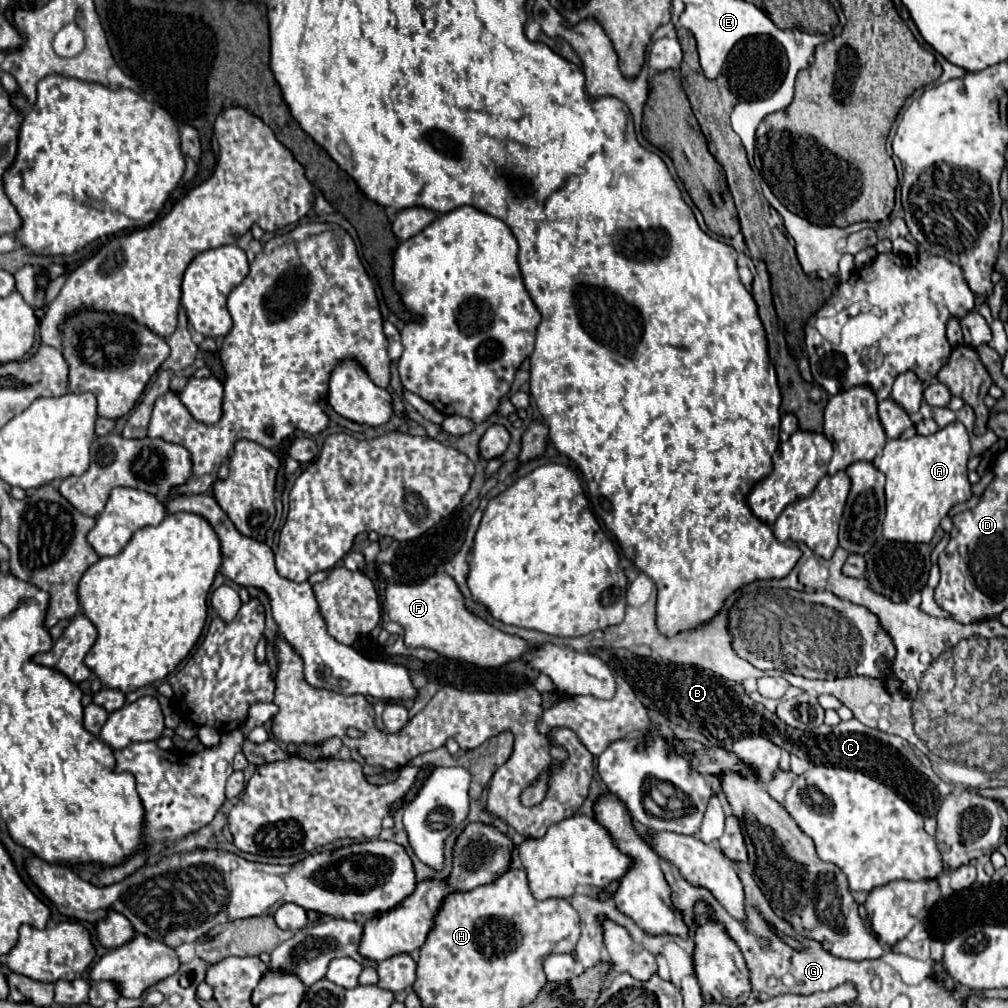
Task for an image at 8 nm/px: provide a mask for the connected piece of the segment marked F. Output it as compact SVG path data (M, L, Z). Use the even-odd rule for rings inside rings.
M435 572L417 582L401 584L387 582L385 586L385 610L391 622L403 626L405 646L407 648L429 648L439 652L441 656L465 660L469 664L481 668L497 668L507 664L509 660L519 658L529 652L529 646L523 638L505 634L485 620L473 616L463 602L463 596L455 584L455 580L445 572Z

